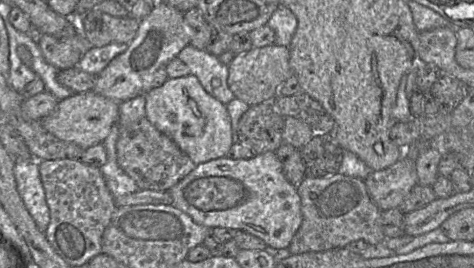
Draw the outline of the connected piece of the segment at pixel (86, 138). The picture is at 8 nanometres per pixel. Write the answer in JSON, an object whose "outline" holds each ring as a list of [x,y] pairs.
{"outline":[[[94,91],[74,93],[68,98],[59,100],[54,111],[40,122],[56,138],[75,143],[83,149],[87,149],[95,144],[103,143],[112,126],[118,123],[119,103]]]}

